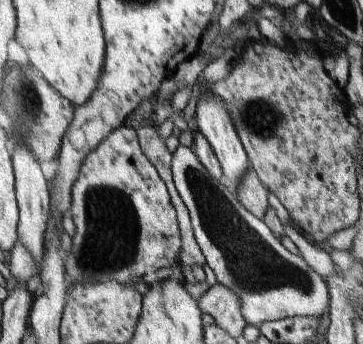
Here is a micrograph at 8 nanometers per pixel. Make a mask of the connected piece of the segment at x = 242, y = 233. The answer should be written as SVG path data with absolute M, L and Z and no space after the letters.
M178 144L172 152L172 178L178 191L177 196L187 206L197 245L205 256L206 263L216 275L216 281L234 291L242 301L242 314L248 324L258 327L269 320L282 320L295 316L315 318L328 313L330 291L328 285L300 254L287 250L280 239L273 235L269 226L261 218L247 211L238 197L222 181L217 181L202 164L196 152Z

